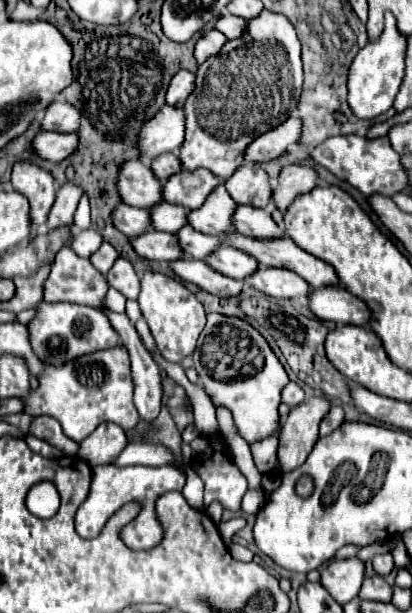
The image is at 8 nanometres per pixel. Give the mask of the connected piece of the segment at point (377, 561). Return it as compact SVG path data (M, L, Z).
M391 553L376 555L372 564L375 572L381 576L388 575L395 567Z

